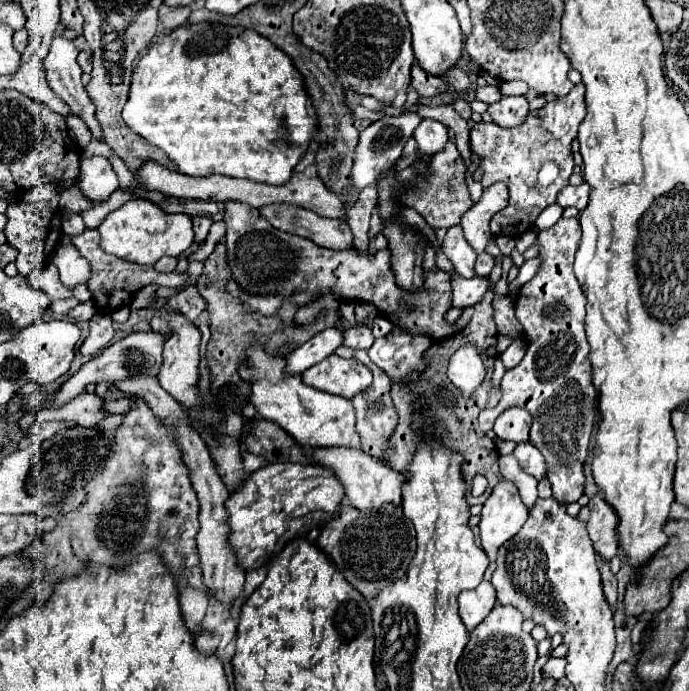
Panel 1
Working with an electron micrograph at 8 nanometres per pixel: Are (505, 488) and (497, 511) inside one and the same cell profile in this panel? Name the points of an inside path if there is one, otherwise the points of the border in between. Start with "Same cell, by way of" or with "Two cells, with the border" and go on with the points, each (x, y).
Same cell, by way of (500, 512)

